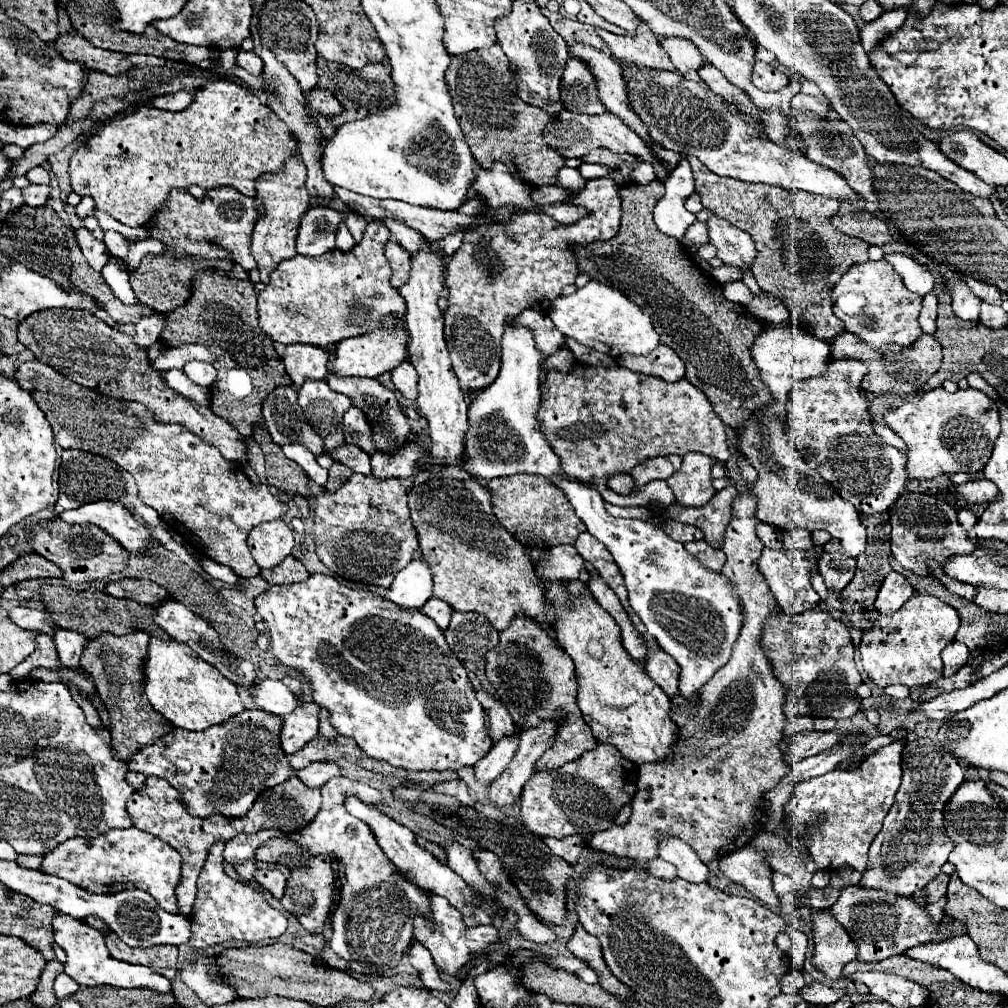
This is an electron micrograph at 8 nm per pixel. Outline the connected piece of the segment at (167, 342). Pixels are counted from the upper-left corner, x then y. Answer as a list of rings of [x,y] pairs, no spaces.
[[[234,265],[232,271],[216,269],[216,273],[198,273],[188,305],[166,313],[164,319],[166,325],[160,333],[160,341],[166,349],[198,343],[214,353],[212,365],[216,369],[216,381],[210,387],[210,409],[250,439],[254,427],[264,425],[262,403],[266,395],[280,385],[290,385],[290,377],[284,371],[280,355],[272,347],[272,339],[258,325],[256,291],[248,273],[238,265]]]

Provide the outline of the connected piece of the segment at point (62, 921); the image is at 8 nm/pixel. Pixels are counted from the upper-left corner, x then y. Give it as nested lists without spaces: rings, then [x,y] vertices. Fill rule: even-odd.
[[[58,913],[52,919],[54,929],[54,941],[58,947],[62,947],[68,955],[68,961],[64,965],[64,973],[68,973],[74,981],[80,985],[112,985],[112,987],[146,987],[154,989],[158,993],[170,993],[170,979],[150,971],[148,967],[140,965],[128,965],[124,961],[114,961],[114,957],[108,953],[104,945],[104,935],[96,933],[96,929],[88,929],[84,921],[68,917],[64,913]]]

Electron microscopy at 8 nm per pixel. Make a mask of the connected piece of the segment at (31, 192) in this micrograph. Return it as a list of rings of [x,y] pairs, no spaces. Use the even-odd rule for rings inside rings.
[[[28,185],[26,189],[22,189],[24,203],[30,207],[42,207],[48,199],[48,193],[50,193],[48,185]]]

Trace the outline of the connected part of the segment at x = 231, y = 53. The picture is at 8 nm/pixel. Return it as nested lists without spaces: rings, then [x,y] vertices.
[[[224,49],[220,51],[219,58],[224,69],[230,70],[237,65],[236,56],[238,52],[239,49]]]

